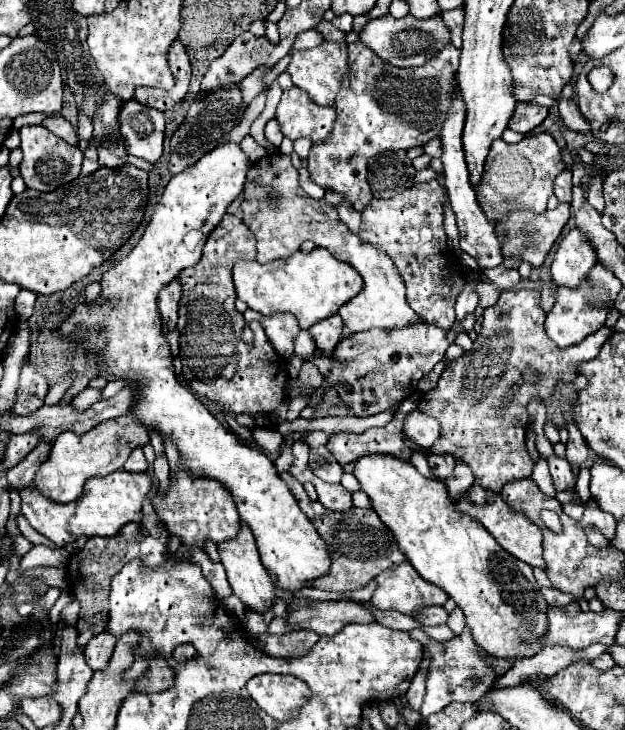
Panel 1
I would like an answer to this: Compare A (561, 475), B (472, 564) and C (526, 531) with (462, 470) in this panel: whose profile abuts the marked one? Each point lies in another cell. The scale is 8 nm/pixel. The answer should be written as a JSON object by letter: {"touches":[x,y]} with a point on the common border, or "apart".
{"A":"apart","B":{"touches":[448,491]},"C":{"touches":[464,491]}}

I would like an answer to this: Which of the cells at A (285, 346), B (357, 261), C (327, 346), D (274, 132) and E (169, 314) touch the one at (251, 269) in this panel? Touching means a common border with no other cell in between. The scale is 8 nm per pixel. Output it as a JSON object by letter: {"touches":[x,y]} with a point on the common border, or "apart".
{"A":{"touches":[278,312]},"B":{"touches":[348,264]},"C":{"touches":[322,319]},"D":"apart","E":"apart"}

